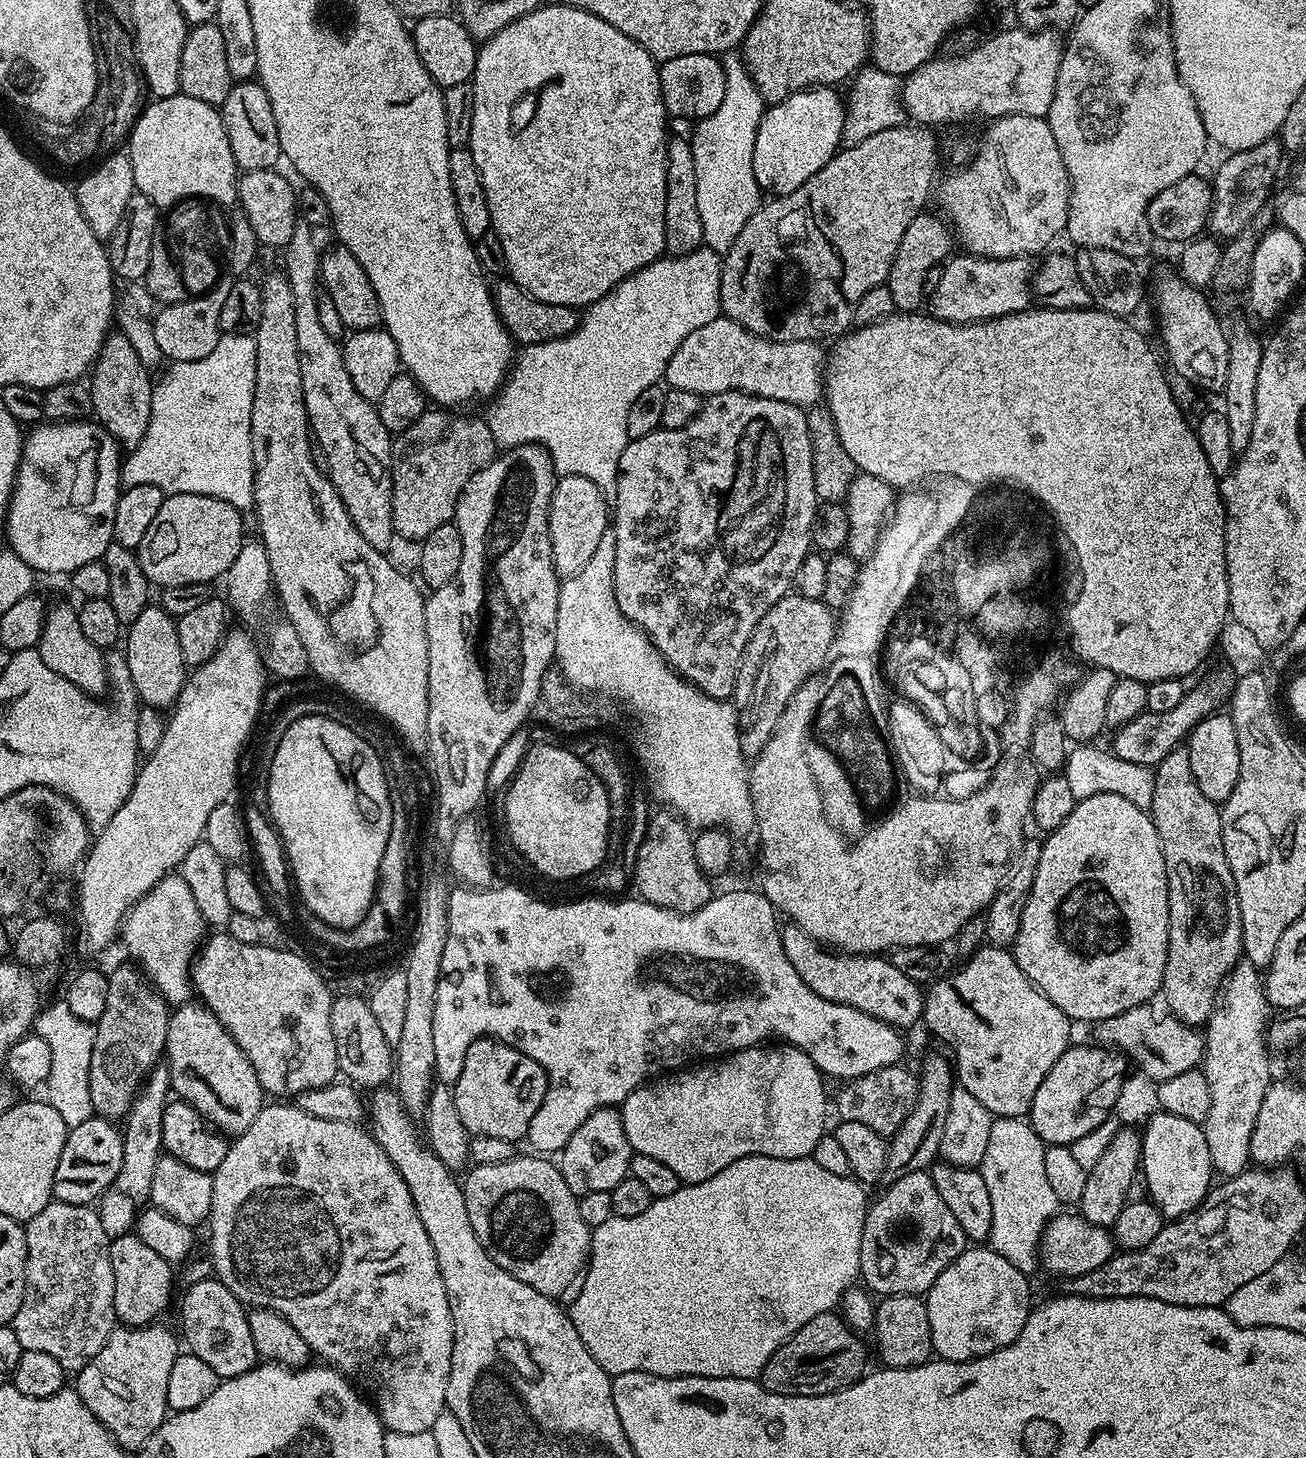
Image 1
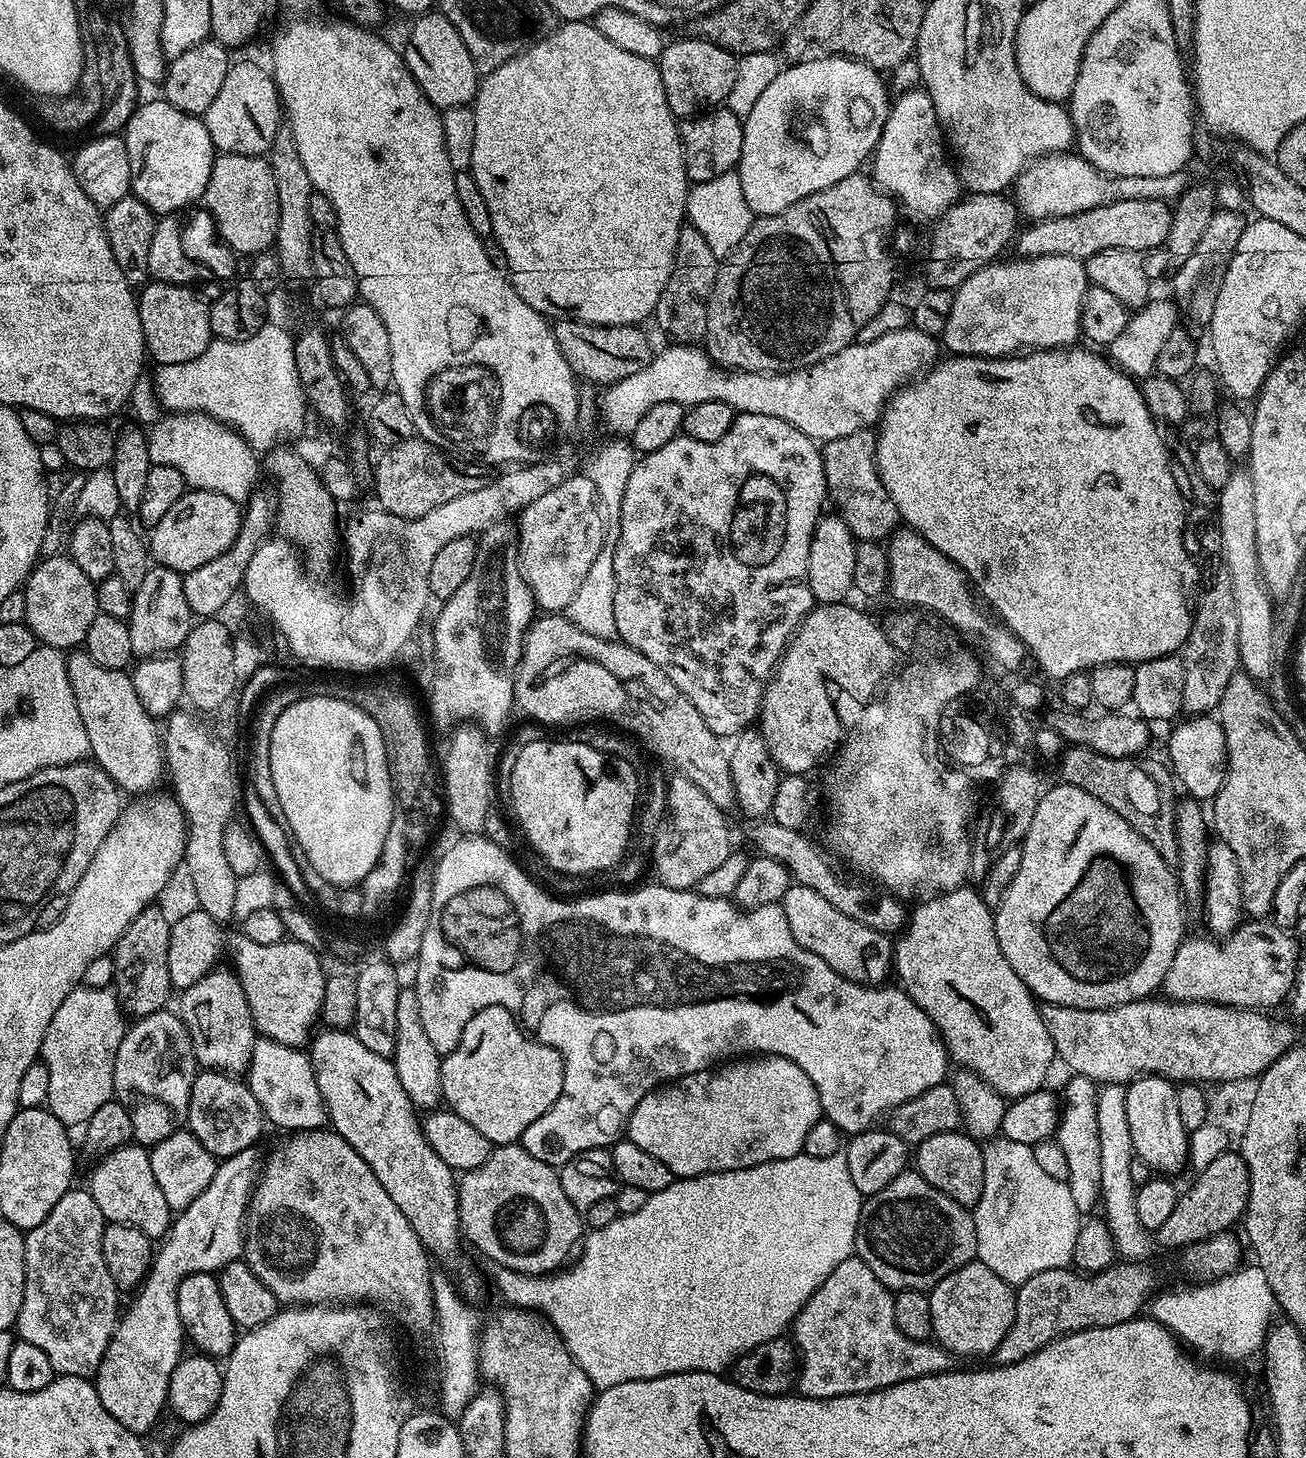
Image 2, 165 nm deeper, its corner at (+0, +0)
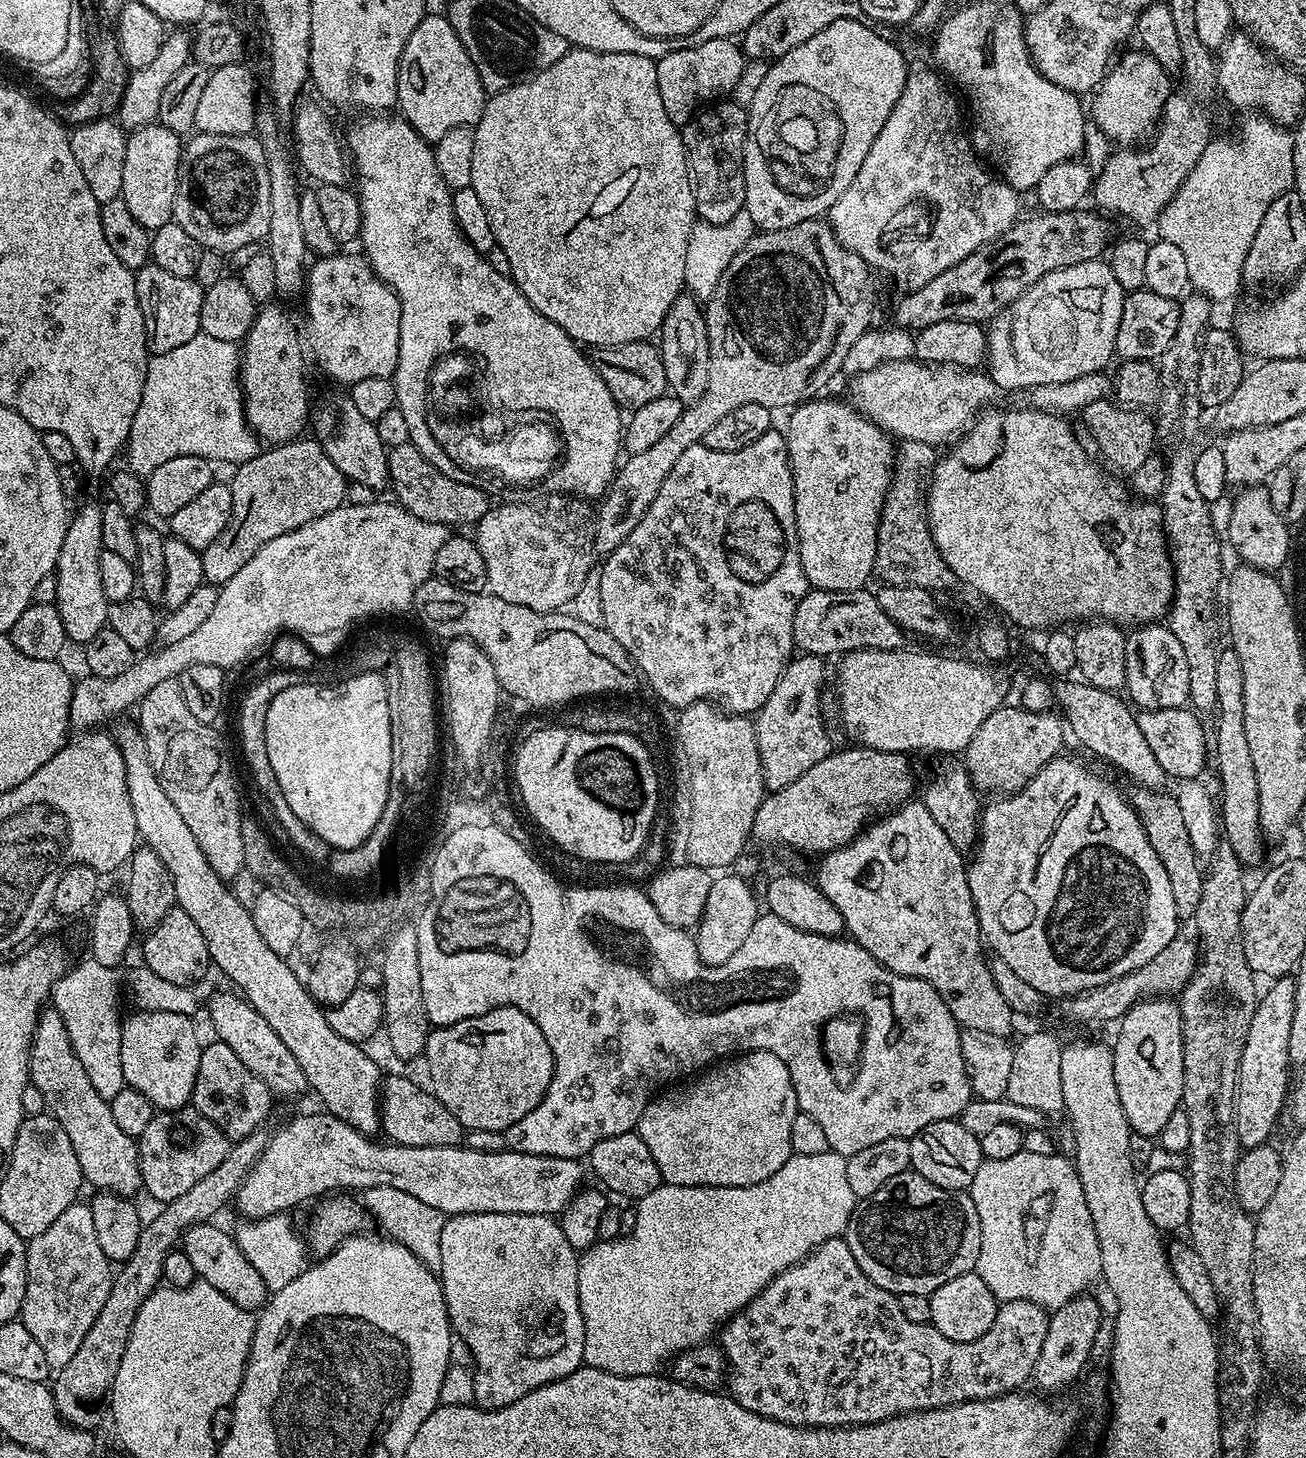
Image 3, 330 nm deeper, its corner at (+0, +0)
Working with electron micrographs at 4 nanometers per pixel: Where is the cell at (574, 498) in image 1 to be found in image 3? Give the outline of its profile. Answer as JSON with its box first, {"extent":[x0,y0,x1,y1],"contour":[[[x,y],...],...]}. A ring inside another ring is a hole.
{"extent":[474,494,594,612],"contour":[[[548,494],[543,498],[536,498],[533,504],[504,504],[501,508],[493,507],[481,518],[480,523],[475,525],[474,539],[482,558],[486,562],[486,574],[488,575],[488,588],[491,595],[502,598],[506,602],[514,602],[518,606],[533,608],[535,612],[555,612],[571,605],[574,594],[582,590],[582,582],[594,571],[592,556],[594,557],[594,512],[587,508],[585,501],[580,498],[569,498],[564,494]]]}

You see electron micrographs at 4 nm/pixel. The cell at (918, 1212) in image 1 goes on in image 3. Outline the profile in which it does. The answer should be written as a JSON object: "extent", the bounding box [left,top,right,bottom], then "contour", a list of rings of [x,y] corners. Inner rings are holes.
{"extent":[846,1170,982,1296],"contour":[[[911,1170],[890,1178],[882,1190],[867,1197],[852,1213],[848,1223],[846,1239],[850,1246],[850,1254],[854,1254],[854,1262],[862,1266],[862,1274],[870,1278],[882,1290],[902,1294],[922,1294],[931,1296],[938,1286],[946,1286],[950,1278],[958,1278],[962,1274],[973,1271],[978,1262],[982,1230],[978,1222],[978,1210],[974,1210],[971,1195],[964,1192],[951,1192],[942,1186],[934,1186],[934,1182],[926,1182],[922,1174]]]}

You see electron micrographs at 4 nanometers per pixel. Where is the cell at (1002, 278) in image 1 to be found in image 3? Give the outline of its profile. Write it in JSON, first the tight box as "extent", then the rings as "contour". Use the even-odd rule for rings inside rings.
{"extent":[986,258,1126,390],"contour":[[[1100,258],[1048,272],[991,321],[986,332],[987,375],[996,383],[997,389],[1027,390],[1046,386],[1050,382],[1070,382],[1086,374],[1104,372],[1107,364],[1117,355],[1115,339],[1118,337],[1125,297],[1126,291],[1115,278],[1114,270]]]}

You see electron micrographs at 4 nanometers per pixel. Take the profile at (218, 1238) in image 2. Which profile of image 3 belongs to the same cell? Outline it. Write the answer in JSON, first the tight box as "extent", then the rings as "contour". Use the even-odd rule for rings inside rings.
{"extent":[234,1110,586,1220],"contour":[[[319,1110],[320,1112],[312,1112],[309,1116],[296,1116],[289,1124],[284,1124],[275,1133],[271,1133],[264,1153],[256,1160],[249,1172],[244,1175],[244,1179],[239,1188],[236,1190],[234,1197],[234,1205],[238,1211],[248,1220],[261,1220],[267,1216],[278,1216],[281,1214],[291,1213],[291,1208],[296,1208],[299,1204],[315,1201],[317,1198],[323,1198],[329,1194],[339,1193],[341,1190],[352,1190],[348,1188],[357,1188],[363,1190],[373,1188],[374,1186],[394,1186],[394,1190],[402,1190],[412,1197],[426,1202],[426,1206],[434,1206],[434,1210],[444,1213],[445,1217],[461,1216],[462,1214],[482,1214],[483,1212],[505,1212],[506,1214],[538,1214],[539,1216],[555,1217],[563,1212],[565,1206],[576,1197],[582,1185],[585,1183],[584,1172],[586,1176],[586,1168],[580,1160],[571,1160],[570,1158],[554,1158],[553,1156],[539,1156],[538,1154],[522,1154],[521,1152],[513,1152],[505,1150],[502,1152],[483,1152],[477,1148],[469,1148],[467,1146],[402,1146],[391,1142],[383,1142],[384,1144],[375,1144],[371,1135],[362,1133],[354,1126],[350,1126],[346,1122],[342,1122],[342,1118],[332,1115],[327,1110]]]}

